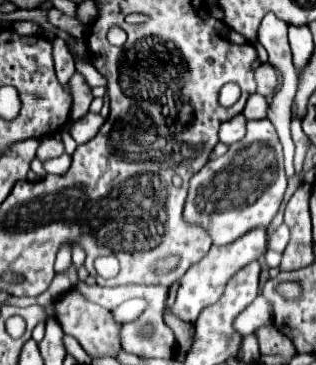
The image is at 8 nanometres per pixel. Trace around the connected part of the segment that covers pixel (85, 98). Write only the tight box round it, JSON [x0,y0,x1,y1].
[69,73,93,119]

